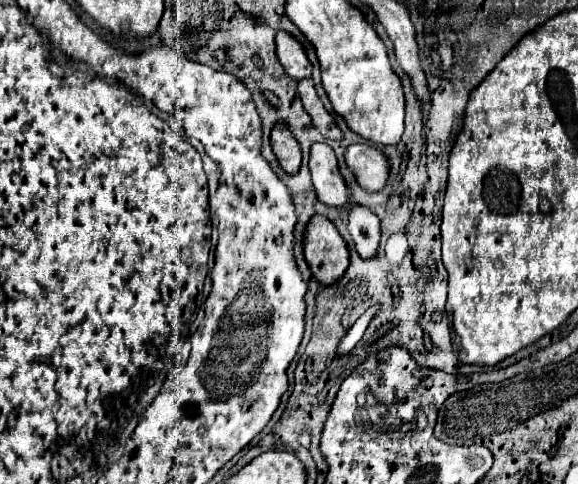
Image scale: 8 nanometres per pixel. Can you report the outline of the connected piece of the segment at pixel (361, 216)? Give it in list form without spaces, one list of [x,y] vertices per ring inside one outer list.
[[[354,204],[346,212],[346,228],[352,236],[354,248],[360,254],[360,258],[372,258],[378,250],[380,242],[380,220],[376,214],[372,214],[368,208]]]

